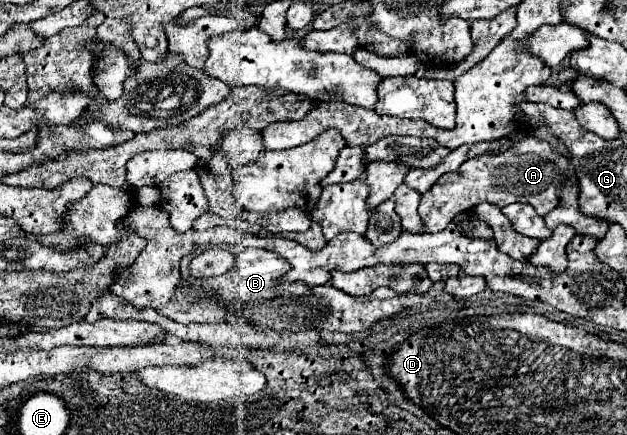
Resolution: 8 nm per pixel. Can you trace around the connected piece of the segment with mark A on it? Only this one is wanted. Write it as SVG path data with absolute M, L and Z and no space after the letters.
M535 135L521 139L517 145L509 147L503 153L477 155L465 161L457 171L441 175L439 181L421 195L419 215L425 223L425 231L443 231L457 213L469 211L483 201L493 203L501 209L511 203L529 203L535 207L537 215L545 217L549 213L549 207L557 205L557 191L565 183L565 165L569 165L569 159L557 155L547 141Z

